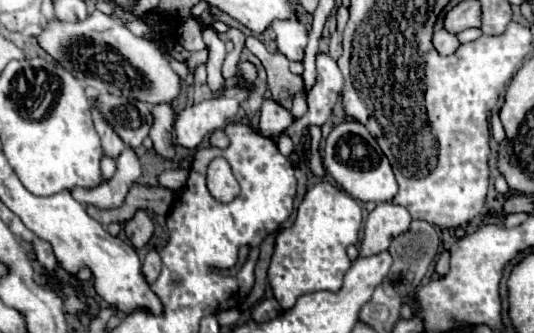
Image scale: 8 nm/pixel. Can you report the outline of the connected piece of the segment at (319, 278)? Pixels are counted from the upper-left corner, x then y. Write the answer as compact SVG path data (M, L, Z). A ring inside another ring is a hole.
M322 180L308 188L306 198L298 206L296 222L290 228L282 228L274 238L274 254L268 268L268 282L272 286L278 304L288 310L304 294L330 290L338 292L342 288L342 278L352 266L346 256L346 248L358 242L358 232L362 226L360 204L344 190Z

